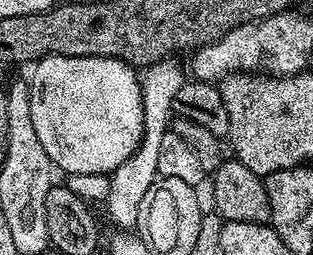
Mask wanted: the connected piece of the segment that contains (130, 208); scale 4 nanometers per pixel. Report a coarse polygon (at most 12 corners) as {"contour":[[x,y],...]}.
{"contour":[[177,59],[142,76],[144,132],[135,153],[110,174],[104,208],[134,230],[147,189],[159,177],[161,142],[179,89]]}

